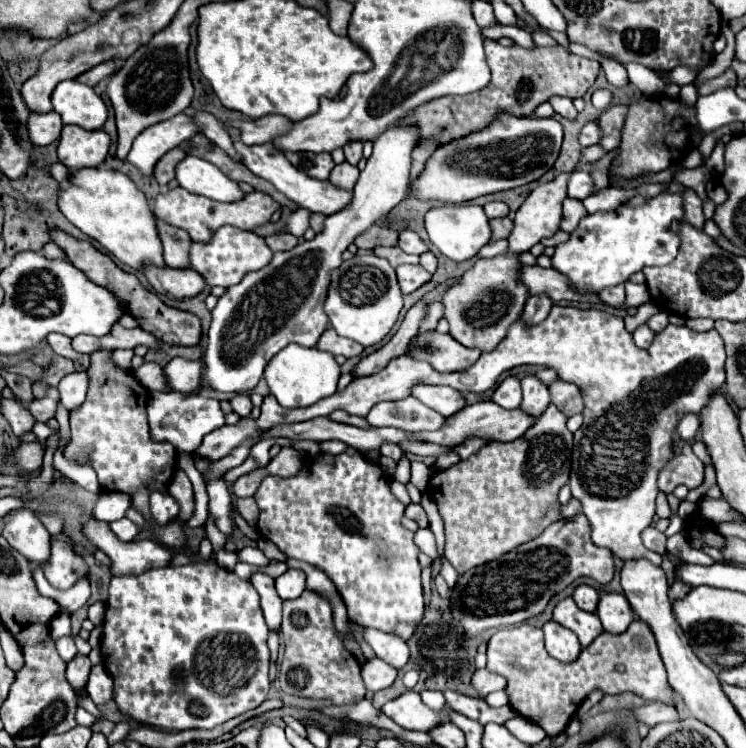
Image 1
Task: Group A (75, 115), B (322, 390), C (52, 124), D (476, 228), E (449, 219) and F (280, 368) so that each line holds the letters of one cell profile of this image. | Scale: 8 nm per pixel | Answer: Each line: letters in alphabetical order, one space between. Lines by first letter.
A
B F
C
D E

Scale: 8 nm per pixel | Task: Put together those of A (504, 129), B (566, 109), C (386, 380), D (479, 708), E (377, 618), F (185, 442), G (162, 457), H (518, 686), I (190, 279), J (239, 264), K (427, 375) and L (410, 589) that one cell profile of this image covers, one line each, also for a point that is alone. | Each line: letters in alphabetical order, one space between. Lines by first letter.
A
B
C K
D
E L
F
G
H
I
J

